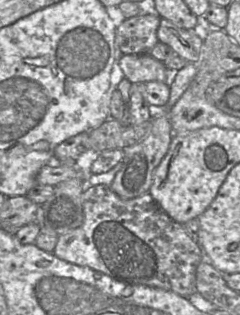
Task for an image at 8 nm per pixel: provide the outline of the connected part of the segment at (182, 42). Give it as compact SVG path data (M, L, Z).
M161 18L157 29L157 38L159 42L170 46L188 63L194 63L200 56L207 28L209 27L203 22L199 22L192 29L179 28L171 21Z

